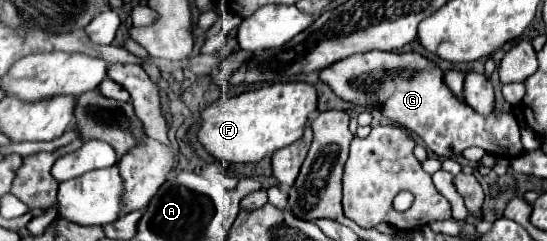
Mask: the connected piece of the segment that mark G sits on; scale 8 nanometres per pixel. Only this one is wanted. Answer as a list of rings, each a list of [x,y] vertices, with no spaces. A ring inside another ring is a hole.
[[[417,52],[355,54],[321,70],[321,80],[343,100],[369,110],[381,110],[385,118],[417,134],[439,158],[455,158],[469,146],[479,146],[487,154],[501,158],[517,158],[525,154],[513,112],[493,110],[493,114],[477,114],[447,88],[443,70]]]

